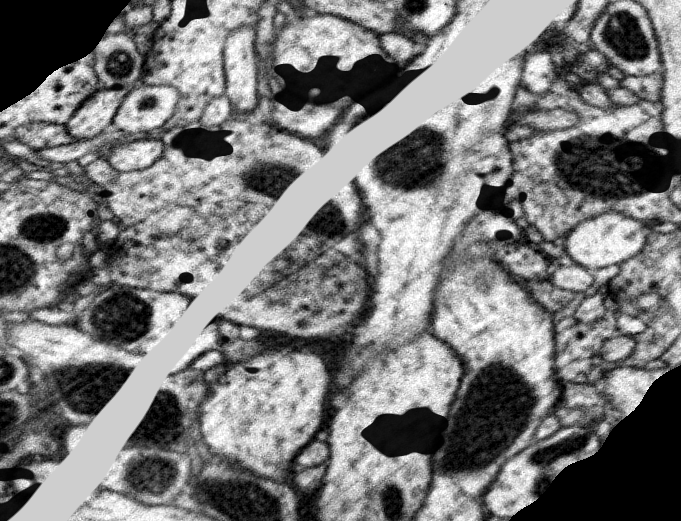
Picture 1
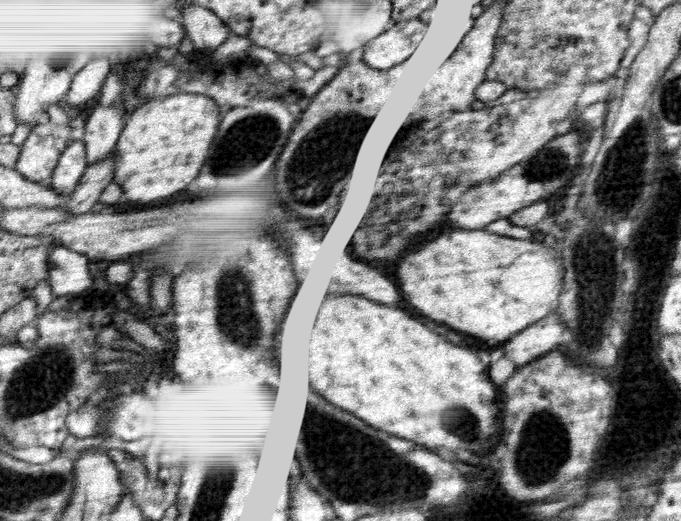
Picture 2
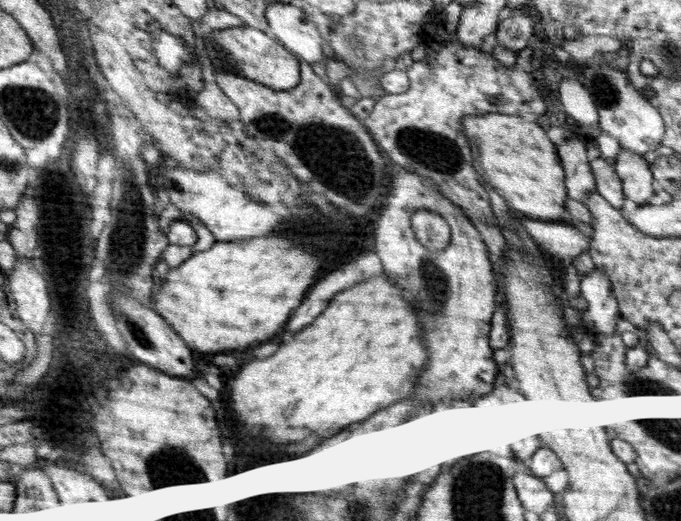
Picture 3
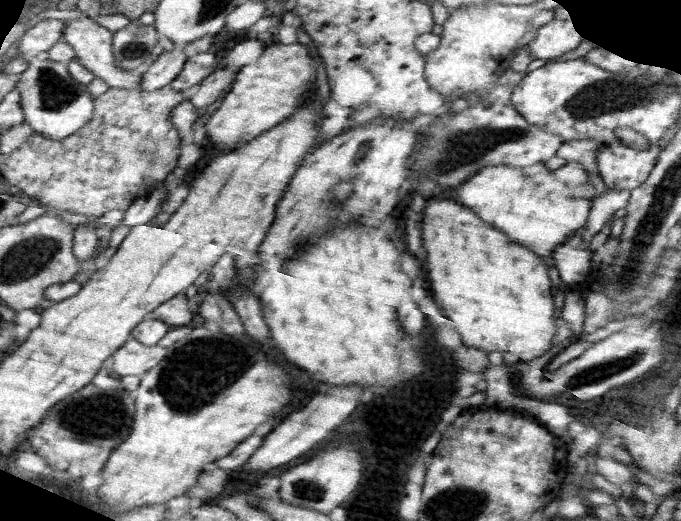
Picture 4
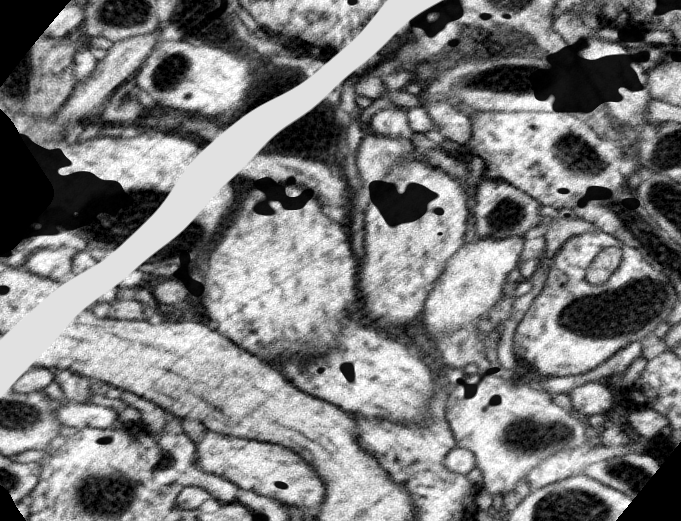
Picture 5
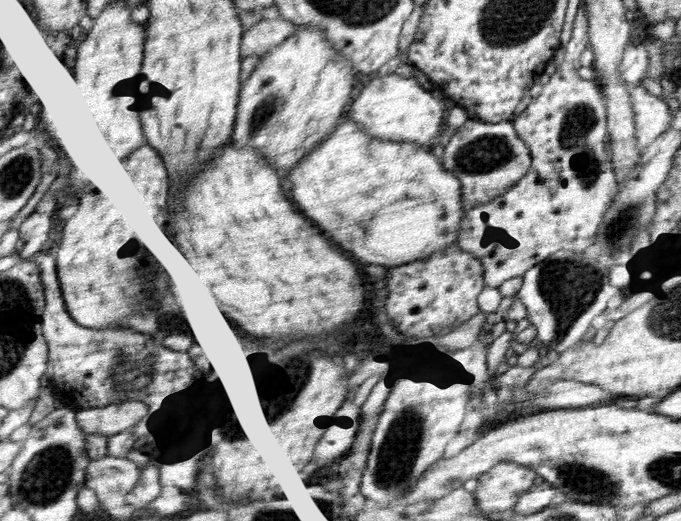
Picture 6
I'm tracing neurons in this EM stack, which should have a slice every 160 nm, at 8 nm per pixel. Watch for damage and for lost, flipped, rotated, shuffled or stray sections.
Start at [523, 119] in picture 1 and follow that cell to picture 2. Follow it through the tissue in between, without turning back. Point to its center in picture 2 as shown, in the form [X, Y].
[22, 313]

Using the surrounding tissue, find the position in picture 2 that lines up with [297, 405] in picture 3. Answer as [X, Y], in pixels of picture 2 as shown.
[408, 393]

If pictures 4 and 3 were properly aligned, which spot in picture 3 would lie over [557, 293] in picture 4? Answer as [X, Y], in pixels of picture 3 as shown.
[193, 261]

